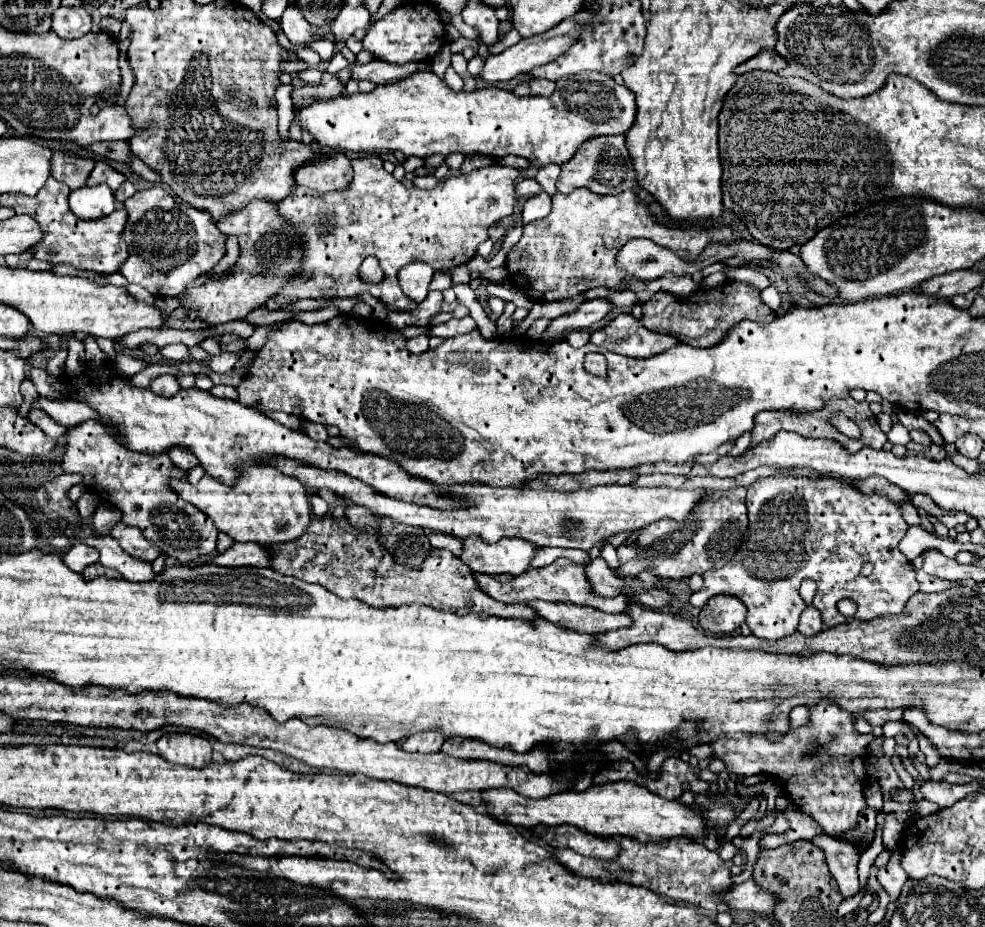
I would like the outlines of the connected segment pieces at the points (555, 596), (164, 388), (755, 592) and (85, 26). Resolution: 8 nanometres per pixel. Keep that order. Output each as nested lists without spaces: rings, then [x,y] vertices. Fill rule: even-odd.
[[[558,558],[554,560],[552,564],[544,566],[544,568],[528,568],[526,572],[522,572],[520,576],[514,576],[510,582],[502,584],[498,580],[494,580],[492,576],[486,576],[486,574],[474,574],[478,586],[482,592],[486,592],[488,596],[492,596],[494,600],[498,602],[504,602],[504,604],[512,604],[512,602],[528,602],[532,598],[542,598],[542,600],[550,600],[550,602],[572,602],[572,604],[586,604],[586,606],[592,606],[592,608],[598,608],[602,612],[612,612],[612,614],[618,614],[618,612],[624,612],[626,610],[626,604],[628,604],[628,598],[626,596],[616,596],[616,598],[596,598],[592,596],[590,592],[590,584],[584,580],[586,574],[584,574],[584,568],[586,566],[578,566],[574,562],[570,562],[568,558]]]
[[[164,374],[158,376],[152,384],[150,384],[150,388],[156,392],[156,394],[164,394],[164,396],[170,396],[170,380],[169,375]]]
[[[772,476],[772,478],[760,478],[752,486],[748,486],[746,506],[748,506],[750,526],[746,530],[742,546],[738,548],[730,564],[726,564],[720,570],[710,570],[702,574],[704,588],[690,596],[692,606],[702,608],[704,602],[708,602],[712,596],[718,594],[736,596],[748,610],[746,624],[752,630],[752,634],[774,642],[796,632],[798,616],[808,606],[798,592],[800,582],[804,578],[810,578],[818,584],[812,606],[820,610],[822,622],[828,628],[846,622],[846,618],[836,608],[836,604],[842,598],[850,598],[858,604],[858,612],[854,614],[856,620],[870,622],[886,614],[900,614],[910,596],[918,592],[914,566],[898,548],[898,542],[908,530],[908,524],[902,518],[902,506],[898,502],[892,502],[882,494],[864,494],[858,488],[834,478],[812,480],[812,478]],[[864,564],[874,566],[870,576],[862,576]]]
[[[60,6],[58,12],[54,12],[54,24],[52,30],[62,38],[82,38],[90,32],[92,16],[84,6]]]

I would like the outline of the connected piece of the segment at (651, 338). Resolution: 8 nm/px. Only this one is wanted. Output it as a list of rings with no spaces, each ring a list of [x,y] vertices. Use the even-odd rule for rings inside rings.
[[[632,314],[616,316],[608,326],[592,332],[590,342],[630,358],[648,358],[678,344],[670,334],[650,332]]]

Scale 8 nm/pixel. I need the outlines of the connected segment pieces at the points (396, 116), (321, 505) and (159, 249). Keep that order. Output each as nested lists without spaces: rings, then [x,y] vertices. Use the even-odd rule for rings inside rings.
[[[416,72],[404,80],[398,80],[394,84],[382,84],[382,86],[376,86],[372,92],[368,94],[352,94],[352,96],[338,96],[332,104],[332,100],[316,100],[314,104],[302,108],[296,112],[296,116],[300,118],[300,124],[302,128],[308,128],[308,132],[314,136],[314,140],[318,140],[320,144],[324,146],[338,146],[342,150],[348,150],[348,152],[382,152],[382,150],[400,150],[404,156],[418,156],[418,158],[426,158],[426,156],[432,156],[432,154],[454,154],[454,152],[460,152],[460,154],[486,154],[486,156],[496,156],[496,158],[502,158],[502,156],[508,156],[508,154],[514,154],[514,156],[522,156],[522,158],[528,158],[534,166],[546,166],[546,164],[564,164],[566,160],[570,160],[570,156],[574,156],[574,152],[578,150],[578,146],[588,140],[588,138],[594,138],[594,136],[602,136],[602,134],[626,134],[630,130],[630,126],[634,124],[634,116],[636,116],[636,102],[634,102],[634,94],[626,88],[626,86],[620,86],[616,84],[610,76],[602,76],[598,72],[580,72],[580,74],[574,74],[574,76],[568,76],[568,78],[562,78],[558,80],[556,84],[556,90],[552,96],[548,98],[540,98],[540,96],[514,96],[512,92],[508,90],[500,90],[500,88],[476,88],[472,92],[466,92],[466,90],[452,90],[442,78],[438,78],[434,72]]]
[[[316,492],[310,494],[311,508],[314,508],[314,516],[316,518],[324,518],[328,512],[328,504],[318,496]]]
[[[160,186],[126,198],[124,208],[128,222],[122,240],[128,244],[128,258],[120,264],[120,274],[128,282],[144,286],[156,298],[178,296],[190,280],[212,270],[224,256],[224,236],[210,220],[210,214],[178,202]]]

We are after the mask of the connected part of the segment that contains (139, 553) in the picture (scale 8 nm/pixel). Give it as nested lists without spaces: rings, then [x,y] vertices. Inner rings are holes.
[[[120,522],[120,524],[116,524],[112,528],[112,536],[118,540],[118,544],[122,546],[122,550],[128,552],[134,558],[152,562],[152,560],[156,560],[160,556],[158,544],[150,542],[148,538],[144,538],[138,528],[130,528],[130,526],[124,526]]]

